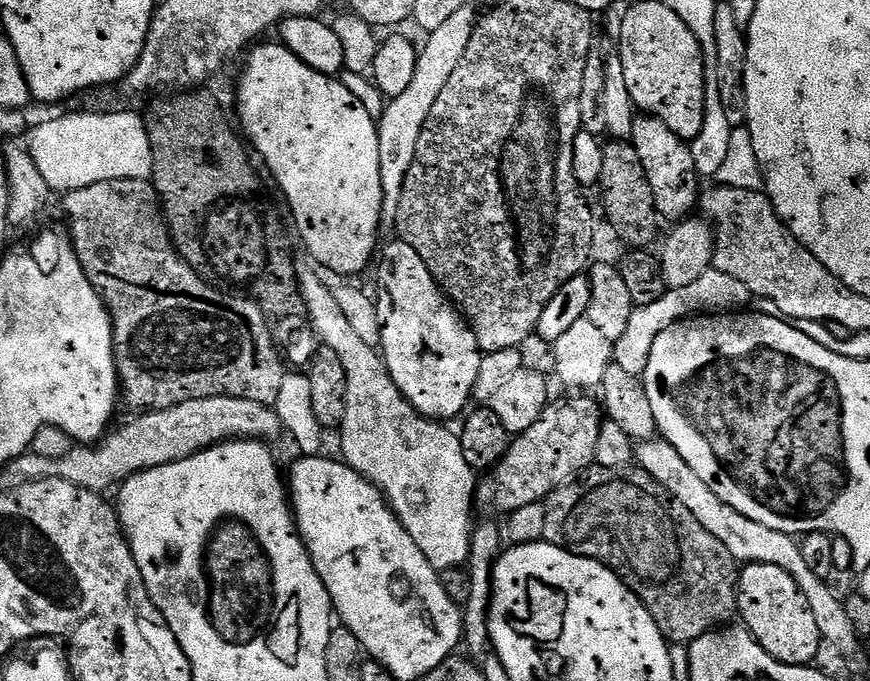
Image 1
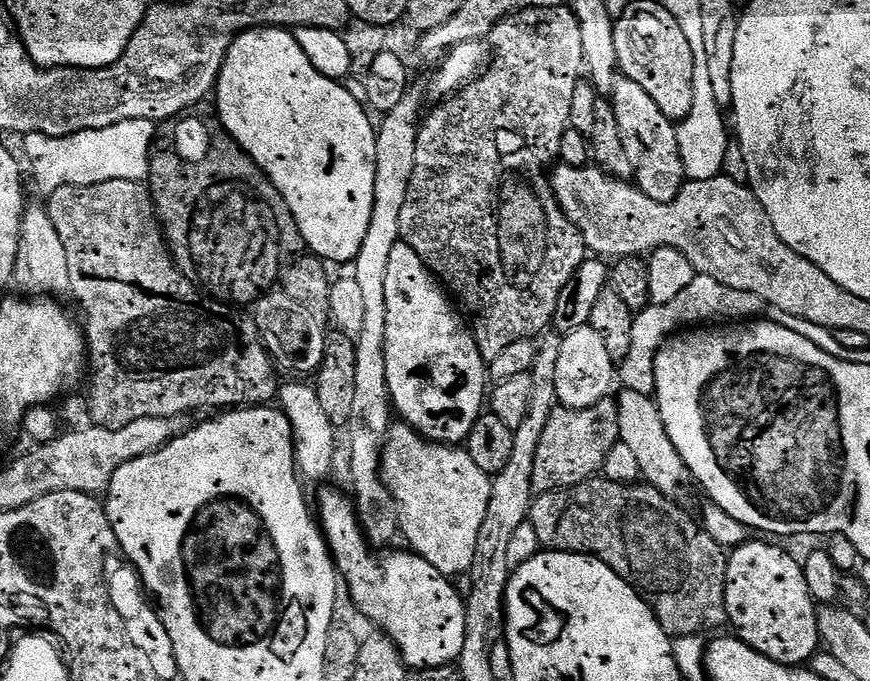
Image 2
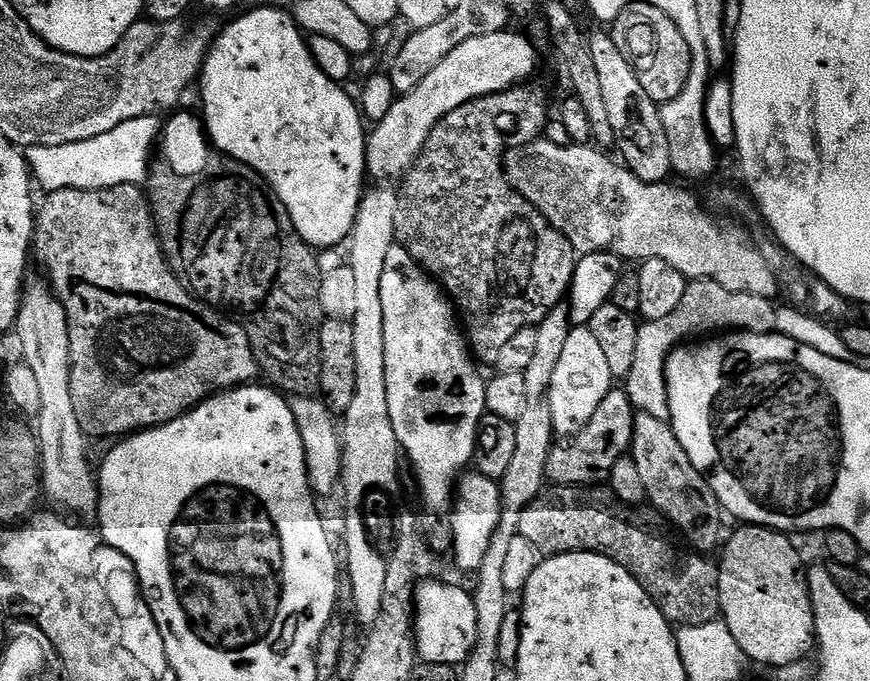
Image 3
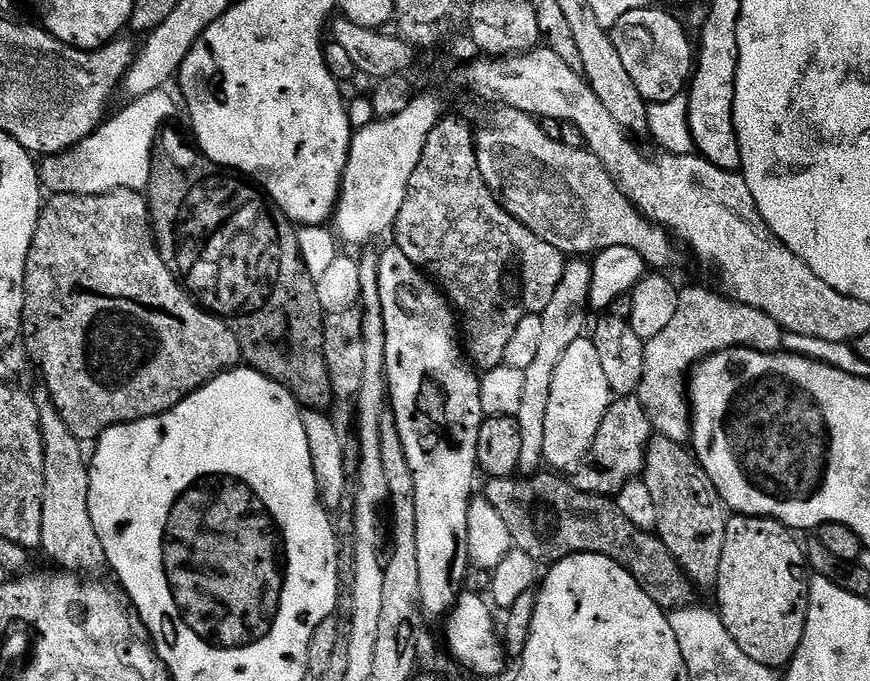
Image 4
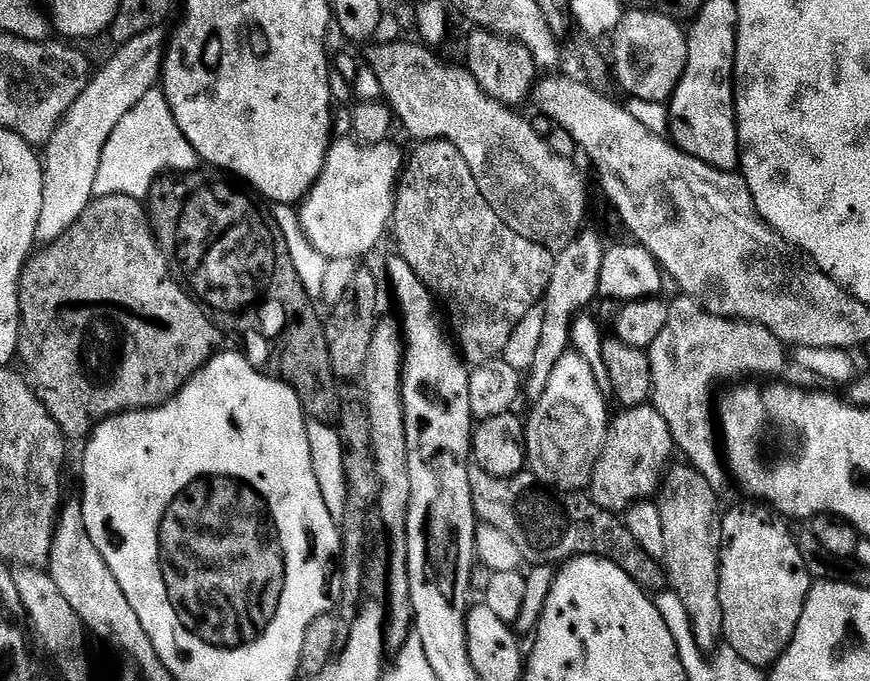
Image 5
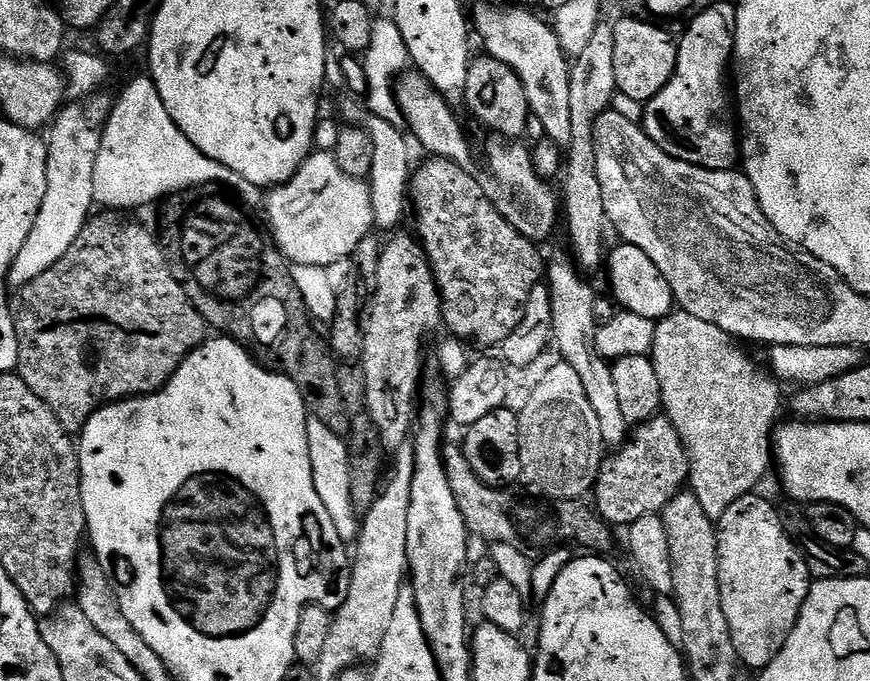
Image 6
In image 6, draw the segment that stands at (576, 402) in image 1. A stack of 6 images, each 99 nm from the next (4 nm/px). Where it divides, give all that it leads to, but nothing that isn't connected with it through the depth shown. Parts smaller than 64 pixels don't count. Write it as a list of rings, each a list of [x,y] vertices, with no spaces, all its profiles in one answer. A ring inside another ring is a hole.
[[[657,414],[644,424],[639,425],[629,435],[628,439],[611,454],[605,455],[604,465],[596,479],[594,497],[596,496],[595,511],[601,520],[609,526],[621,524],[627,526],[638,522],[638,518],[660,516],[664,508],[688,484],[688,455],[684,449],[682,438],[678,438],[678,430],[663,414]]]

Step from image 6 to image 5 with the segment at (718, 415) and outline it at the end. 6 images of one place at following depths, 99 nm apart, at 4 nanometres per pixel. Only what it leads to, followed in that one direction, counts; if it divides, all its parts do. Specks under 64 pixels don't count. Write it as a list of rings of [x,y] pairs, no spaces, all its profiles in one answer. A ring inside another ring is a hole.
[[[677,295],[676,301],[668,304],[668,317],[662,334],[654,338],[654,342],[646,350],[650,370],[652,371],[652,407],[662,414],[666,426],[670,426],[672,443],[675,451],[680,452],[683,459],[718,494],[723,493],[723,488],[730,484],[730,473],[726,467],[726,461],[718,447],[718,424],[714,419],[714,396],[712,391],[719,384],[727,385],[729,382],[740,382],[745,378],[776,378],[786,364],[786,345],[777,336],[770,334],[766,326],[758,326],[745,320],[727,320],[721,316],[710,314],[698,303],[691,300],[689,296]]]

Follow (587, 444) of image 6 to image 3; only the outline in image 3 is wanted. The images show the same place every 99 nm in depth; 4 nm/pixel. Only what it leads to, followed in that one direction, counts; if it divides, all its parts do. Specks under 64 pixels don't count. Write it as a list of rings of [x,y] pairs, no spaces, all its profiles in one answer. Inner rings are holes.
[[[586,326],[573,327],[570,337],[566,338],[562,359],[558,362],[558,370],[554,370],[554,379],[548,391],[553,433],[557,437],[575,437],[594,416],[613,386],[614,378],[598,338]]]

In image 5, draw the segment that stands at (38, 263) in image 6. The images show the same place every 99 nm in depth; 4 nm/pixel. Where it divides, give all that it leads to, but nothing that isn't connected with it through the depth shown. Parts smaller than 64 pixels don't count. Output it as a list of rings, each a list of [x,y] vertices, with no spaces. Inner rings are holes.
[[[157,26],[138,34],[138,38],[130,38],[130,42],[119,45],[115,49],[116,53],[101,68],[95,69],[86,90],[82,90],[82,94],[78,94],[74,106],[70,106],[70,110],[64,115],[58,130],[54,130],[54,134],[49,138],[42,152],[44,165],[42,198],[44,201],[42,202],[42,214],[38,214],[37,245],[53,244],[55,240],[60,240],[62,234],[66,234],[66,230],[70,230],[70,226],[74,226],[74,222],[78,222],[78,218],[82,218],[86,206],[92,203],[94,182],[98,174],[98,166],[102,162],[102,150],[106,146],[110,134],[114,134],[118,122],[122,122],[122,118],[126,118],[126,114],[130,114],[130,110],[134,110],[134,106],[138,106],[138,102],[142,102],[142,98],[146,98],[146,94],[153,92],[161,83],[166,47],[164,30],[163,27]]]

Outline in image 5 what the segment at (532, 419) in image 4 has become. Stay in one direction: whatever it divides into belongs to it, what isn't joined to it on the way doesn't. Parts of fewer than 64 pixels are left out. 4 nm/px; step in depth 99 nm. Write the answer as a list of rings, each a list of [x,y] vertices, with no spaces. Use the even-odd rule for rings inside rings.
[[[581,231],[565,248],[555,253],[550,274],[550,286],[542,301],[546,318],[542,325],[538,351],[534,357],[534,366],[526,374],[526,396],[535,402],[542,398],[550,374],[557,366],[558,360],[570,350],[572,341],[572,324],[576,317],[585,311],[588,303],[600,296],[600,279],[602,278],[602,258],[606,243],[596,232]]]

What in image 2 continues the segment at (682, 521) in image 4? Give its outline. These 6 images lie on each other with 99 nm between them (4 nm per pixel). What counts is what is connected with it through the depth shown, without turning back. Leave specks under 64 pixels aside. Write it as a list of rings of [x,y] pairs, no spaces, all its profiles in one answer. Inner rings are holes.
[[[624,388],[621,396],[615,397],[618,406],[618,426],[620,443],[625,444],[634,453],[634,459],[640,467],[640,475],[653,488],[658,489],[666,498],[677,502],[688,502],[694,489],[692,474],[682,462],[682,454],[670,442],[670,434],[666,434],[666,422],[662,422],[662,414],[658,410],[655,399],[646,394],[638,394],[635,390]]]

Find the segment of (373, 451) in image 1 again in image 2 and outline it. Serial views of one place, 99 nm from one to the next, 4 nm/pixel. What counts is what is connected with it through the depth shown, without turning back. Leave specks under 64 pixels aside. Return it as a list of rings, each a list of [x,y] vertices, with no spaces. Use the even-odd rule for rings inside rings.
[[[403,422],[393,423],[384,437],[384,446],[380,450],[380,476],[388,488],[390,500],[396,503],[398,532],[404,535],[408,543],[405,545],[443,576],[457,578],[468,573],[474,562],[474,546],[478,546],[478,529],[486,516],[486,506],[490,504],[492,477],[475,464],[474,458],[470,458],[463,447],[428,440]]]

